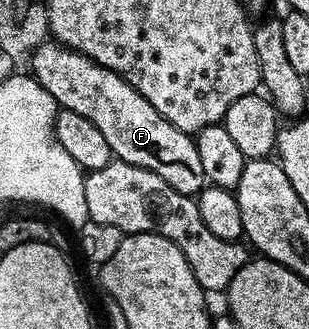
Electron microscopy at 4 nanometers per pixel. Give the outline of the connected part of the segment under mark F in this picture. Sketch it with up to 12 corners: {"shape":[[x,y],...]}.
{"shape":[[52,40],[30,70],[113,157],[195,197],[193,137],[114,71]]}

